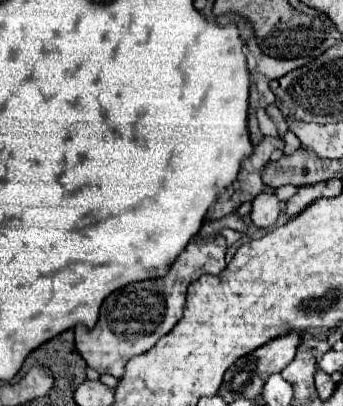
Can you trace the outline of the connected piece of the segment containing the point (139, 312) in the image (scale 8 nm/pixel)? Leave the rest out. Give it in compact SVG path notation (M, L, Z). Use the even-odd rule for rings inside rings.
M217 234L213 240L193 238L181 252L181 256L173 262L165 278L135 282L107 296L107 300L101 306L101 316L95 328L75 328L75 346L87 362L87 366L97 370L99 374L111 374L115 378L121 378L125 372L125 364L133 356L147 352L181 320L189 284L195 278L201 278L203 274L217 276L225 268L225 252L227 242L221 234Z

